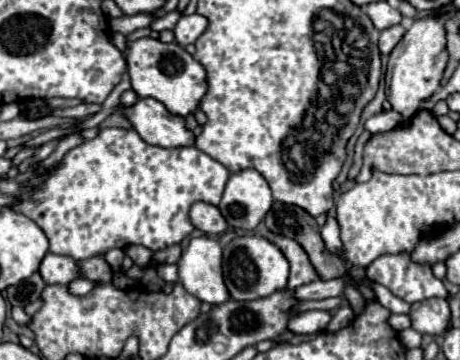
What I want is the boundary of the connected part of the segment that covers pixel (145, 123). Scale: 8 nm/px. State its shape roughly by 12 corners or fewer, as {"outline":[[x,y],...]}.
{"outline":[[157,99],[121,105],[149,145],[171,149],[195,141],[185,119]]}

